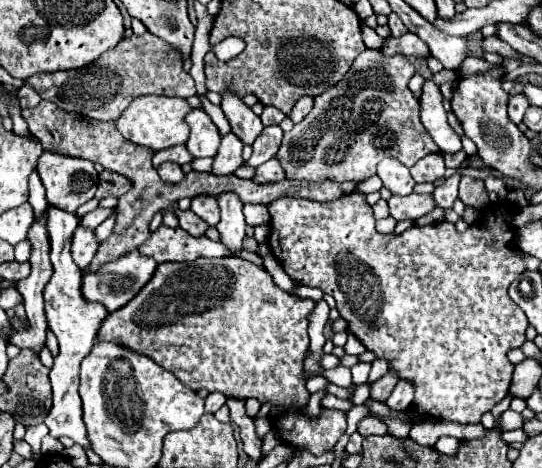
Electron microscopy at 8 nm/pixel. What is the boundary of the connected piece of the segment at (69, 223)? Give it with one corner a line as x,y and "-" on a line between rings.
48,205
46,209
46,221
48,221
48,241
50,241
50,259
54,265
54,275
44,287
44,301
46,301
46,319
48,327
54,331
60,353
54,357
54,367
50,371
52,391
54,391
54,405
44,423
50,429
50,435
54,439
60,439
62,435
70,437
74,443
84,447
86,451
92,451
92,445
88,443
88,431
82,421
82,407
80,407
80,395
78,395
78,383
80,383
80,363
82,359
92,351
92,345
96,343
96,335
102,327
102,321
108,315
108,309
100,303
88,303
84,295
80,295
80,275
82,271
72,261
70,247
72,247
72,231
78,227
78,217
74,213
62,211
58,207

